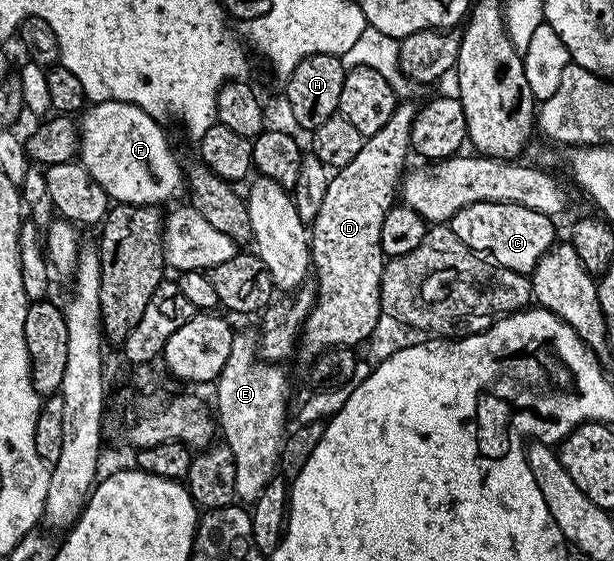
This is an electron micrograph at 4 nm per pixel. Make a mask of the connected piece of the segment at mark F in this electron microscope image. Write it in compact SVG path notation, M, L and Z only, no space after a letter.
M100 101L91 104L89 108L81 114L80 117L80 164L90 172L92 179L96 179L96 183L100 183L100 187L104 187L104 191L109 195L111 202L120 205L156 205L165 206L165 201L170 201L179 192L184 189L184 169L180 164L178 166L178 157L174 154L174 149L170 146L170 141L166 138L166 133L161 129L159 118L149 117L140 107L136 107L132 103L124 103L123 101Z

